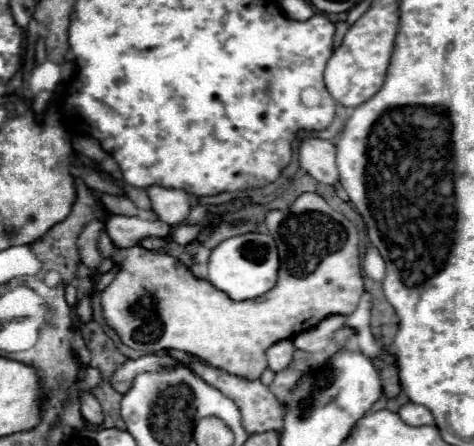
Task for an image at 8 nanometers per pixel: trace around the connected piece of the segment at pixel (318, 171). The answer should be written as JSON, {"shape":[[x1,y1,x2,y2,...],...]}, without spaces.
{"shape":[[318,137,302,139,298,145,298,161,300,167,316,181,326,185,334,185,338,181,336,145,332,141]]}

